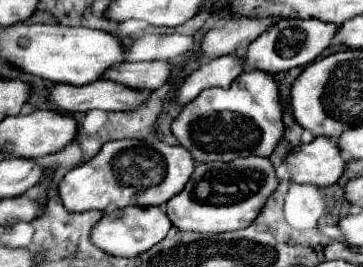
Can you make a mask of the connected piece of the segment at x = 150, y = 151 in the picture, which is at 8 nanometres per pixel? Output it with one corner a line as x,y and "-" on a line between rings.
157,139
109,141
87,163
71,169
59,183
59,195
69,211
99,209
111,213
129,205
163,205
189,181
195,171
193,155
181,145
165,145

